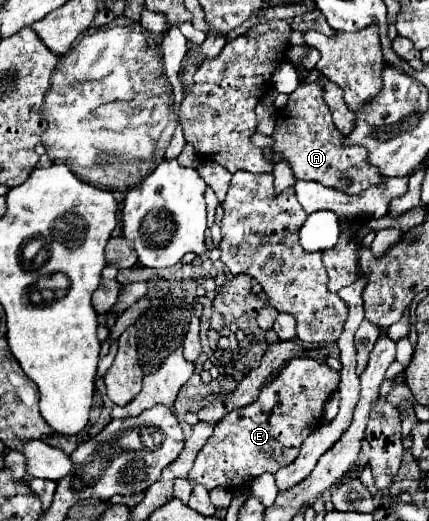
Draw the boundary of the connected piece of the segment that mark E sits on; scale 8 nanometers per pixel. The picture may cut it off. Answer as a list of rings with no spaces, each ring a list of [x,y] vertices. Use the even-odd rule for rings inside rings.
[[[296,357],[260,391],[258,401],[248,407],[234,409],[214,427],[212,437],[206,441],[190,471],[190,483],[204,485],[208,491],[214,487],[234,489],[260,477],[264,471],[276,473],[290,465],[300,451],[302,441],[322,423],[322,407],[328,397],[338,389],[340,373],[326,363],[310,357]]]

